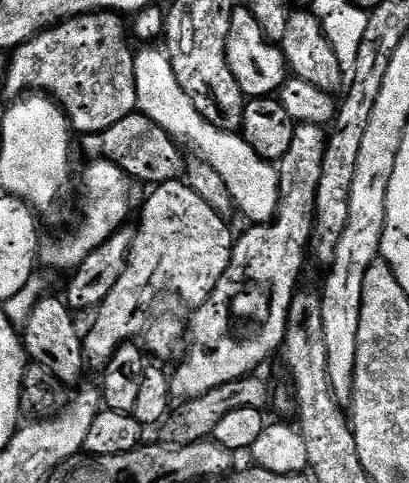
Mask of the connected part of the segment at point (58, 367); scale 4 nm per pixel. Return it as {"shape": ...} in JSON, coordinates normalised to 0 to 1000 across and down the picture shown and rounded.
{"shape":[[[105,611],[88,636],[78,636],[78,654],[49,685],[54,712],[64,716],[64,737],[81,754],[117,760],[137,785],[154,789],[164,801],[181,801],[198,785],[200,770],[213,770],[215,764],[210,729],[200,716],[203,692],[196,681],[191,689],[191,673],[181,667],[183,650],[159,621],[149,613],[122,613]]]}

